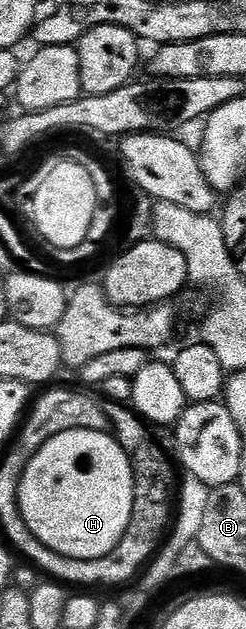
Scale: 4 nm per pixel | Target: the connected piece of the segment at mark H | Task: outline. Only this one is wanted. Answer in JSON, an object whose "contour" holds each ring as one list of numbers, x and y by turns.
{"contour":[[71,430,46,440,30,460,20,485,20,511,41,546,48,547,56,556,94,560,104,558,122,540,132,519,135,495,132,461,115,437,108,432]]}

